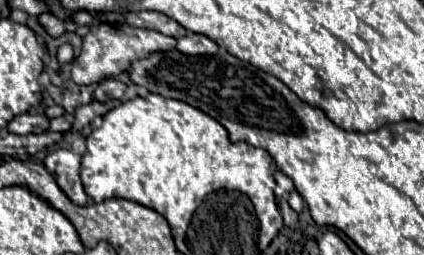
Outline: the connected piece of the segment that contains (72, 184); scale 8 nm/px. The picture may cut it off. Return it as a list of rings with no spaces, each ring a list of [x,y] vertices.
[[[57,149],[49,153],[43,161],[47,171],[55,177],[57,185],[65,191],[65,195],[77,203],[77,205],[87,205],[89,197],[83,191],[81,179],[79,179],[79,167],[81,167],[81,157],[75,155],[69,149]]]

